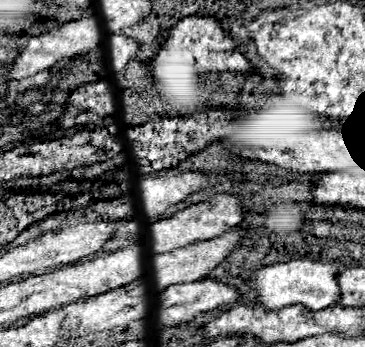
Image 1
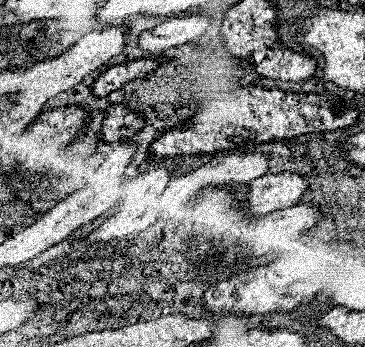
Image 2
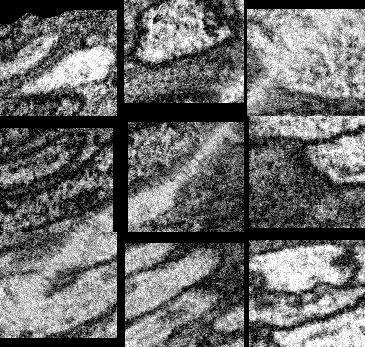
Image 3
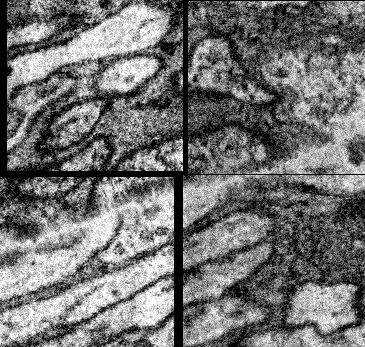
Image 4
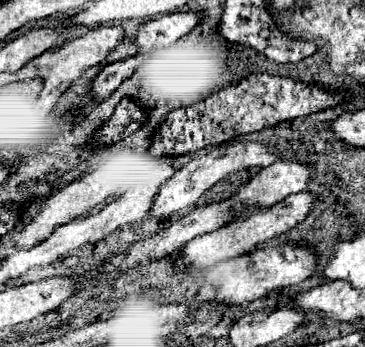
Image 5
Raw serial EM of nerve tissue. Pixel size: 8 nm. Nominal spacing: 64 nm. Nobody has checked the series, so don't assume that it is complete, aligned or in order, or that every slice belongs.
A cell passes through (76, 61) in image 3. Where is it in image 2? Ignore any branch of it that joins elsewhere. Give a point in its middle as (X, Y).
(175, 32)

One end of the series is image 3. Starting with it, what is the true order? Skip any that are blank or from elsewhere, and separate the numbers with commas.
3, 1, 4, 5, 2

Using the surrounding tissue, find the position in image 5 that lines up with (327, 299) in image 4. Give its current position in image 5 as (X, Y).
(352, 253)

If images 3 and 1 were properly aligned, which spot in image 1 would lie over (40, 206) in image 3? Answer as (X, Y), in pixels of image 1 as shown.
(76, 189)

